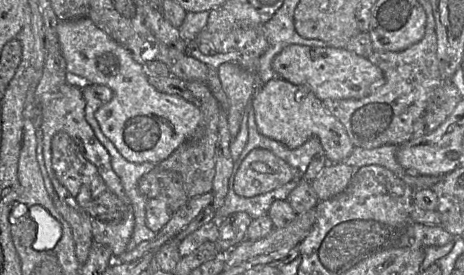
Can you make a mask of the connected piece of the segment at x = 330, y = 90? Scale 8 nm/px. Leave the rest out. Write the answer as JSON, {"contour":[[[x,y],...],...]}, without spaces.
{"contour":[[[292,44],[275,56],[272,66],[279,77],[290,83],[308,87],[322,101],[365,98],[384,80],[383,72],[378,66],[347,48]]]}

